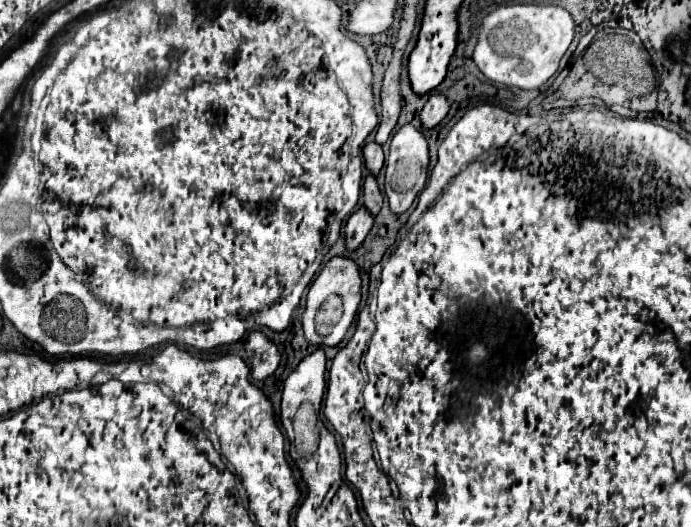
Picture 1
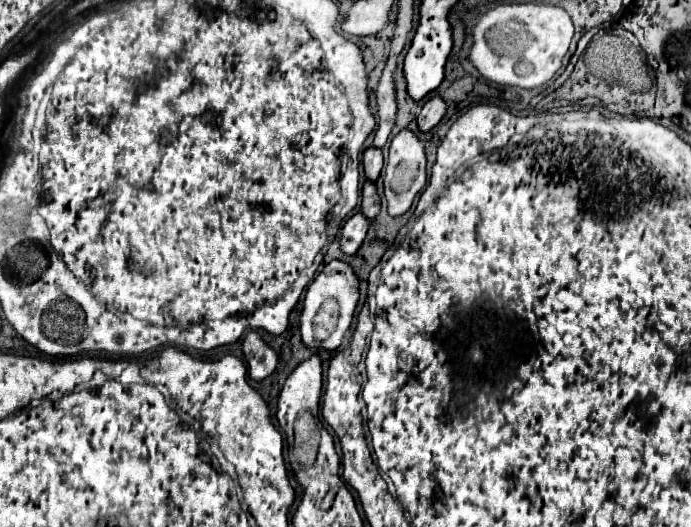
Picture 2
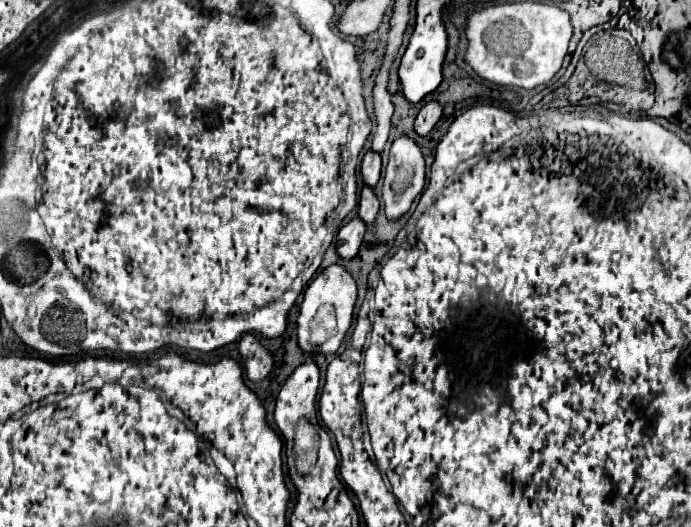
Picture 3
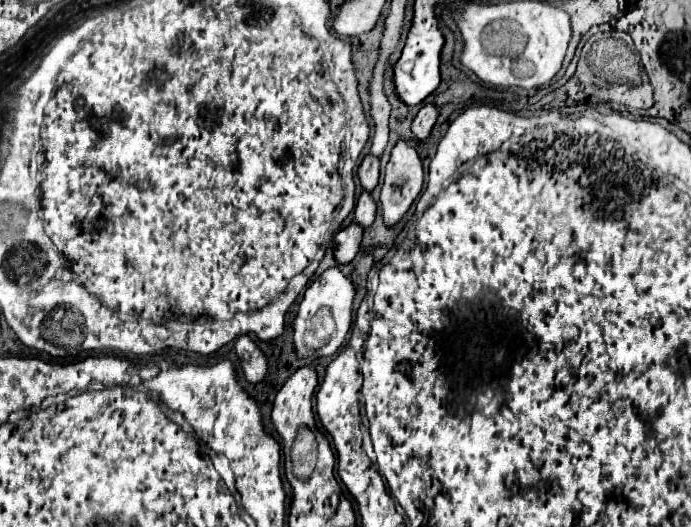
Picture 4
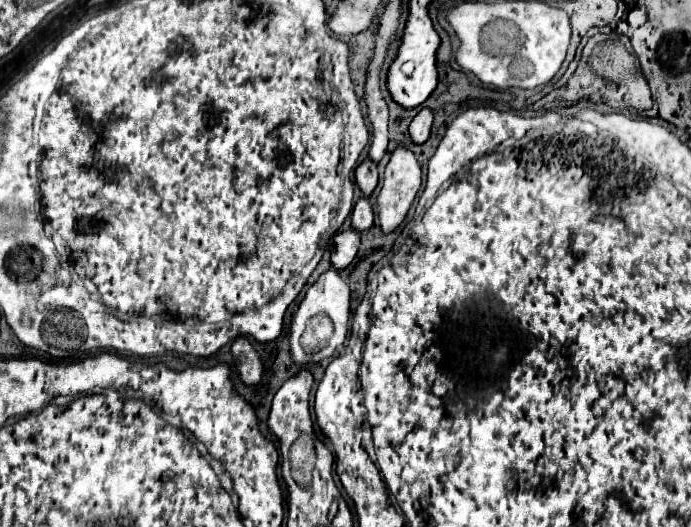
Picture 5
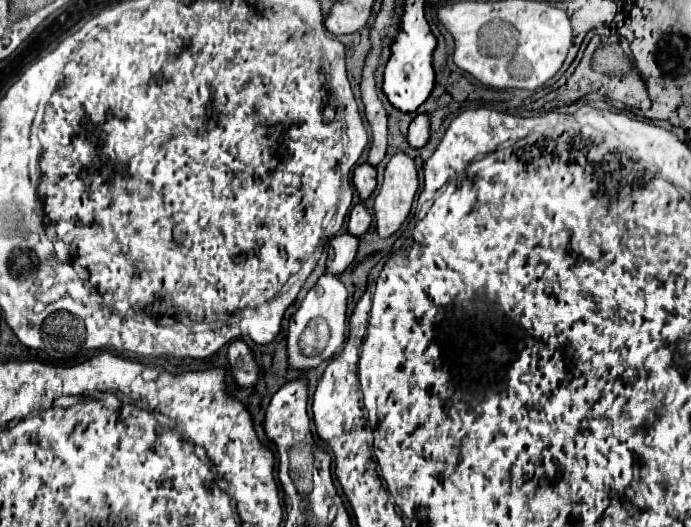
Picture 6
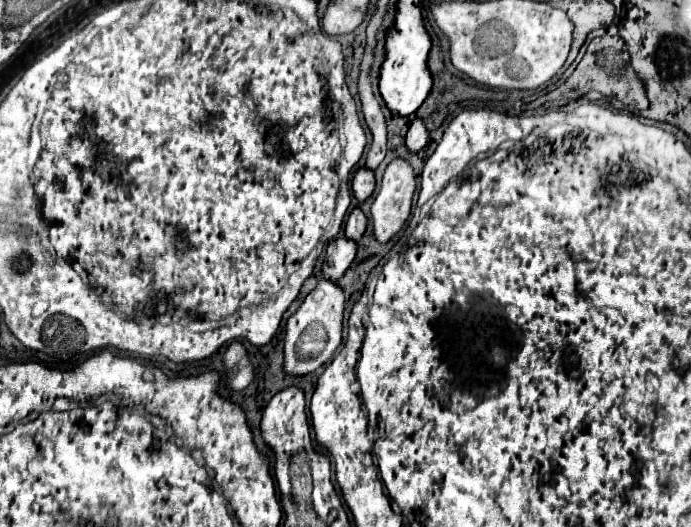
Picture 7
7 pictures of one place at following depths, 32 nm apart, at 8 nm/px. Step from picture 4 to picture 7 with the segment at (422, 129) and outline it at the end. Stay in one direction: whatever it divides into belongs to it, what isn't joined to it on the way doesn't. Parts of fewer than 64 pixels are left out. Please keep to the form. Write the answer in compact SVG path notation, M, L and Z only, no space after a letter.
M414 120L408 134L406 134L406 148L408 152L416 154L420 152L428 142L428 132L426 132L426 126L424 126L424 120Z

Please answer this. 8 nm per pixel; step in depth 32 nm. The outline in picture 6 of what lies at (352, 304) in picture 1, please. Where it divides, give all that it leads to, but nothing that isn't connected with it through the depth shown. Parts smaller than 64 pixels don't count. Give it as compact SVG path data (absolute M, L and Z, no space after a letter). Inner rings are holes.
M324 274L324 276L318 278L316 286L306 294L302 306L298 308L298 312L296 312L296 314L290 318L290 322L288 322L286 352L288 352L288 368L290 368L290 370L308 372L308 370L316 368L320 362L332 358L334 352L342 346L342 342L344 342L344 330L346 330L346 298L348 298L348 292L346 292L344 284L342 284L336 276L332 276L332 274ZM314 318L322 318L322 320L326 320L326 324L328 324L328 328L330 328L330 340L328 340L328 346L324 348L322 354L308 358L308 356L302 356L302 352L300 352L300 348L298 348L298 338L300 338L300 334L304 332L306 324L308 324L310 320L314 320Z

